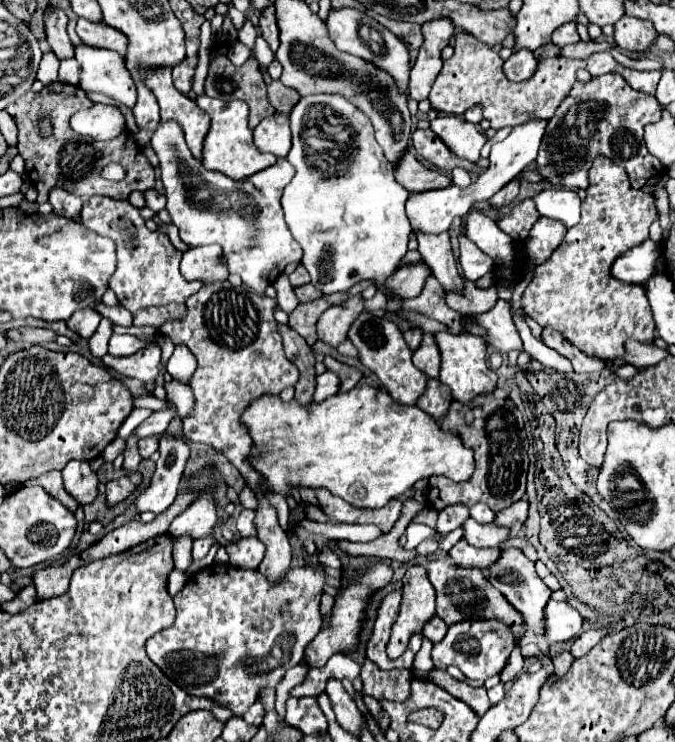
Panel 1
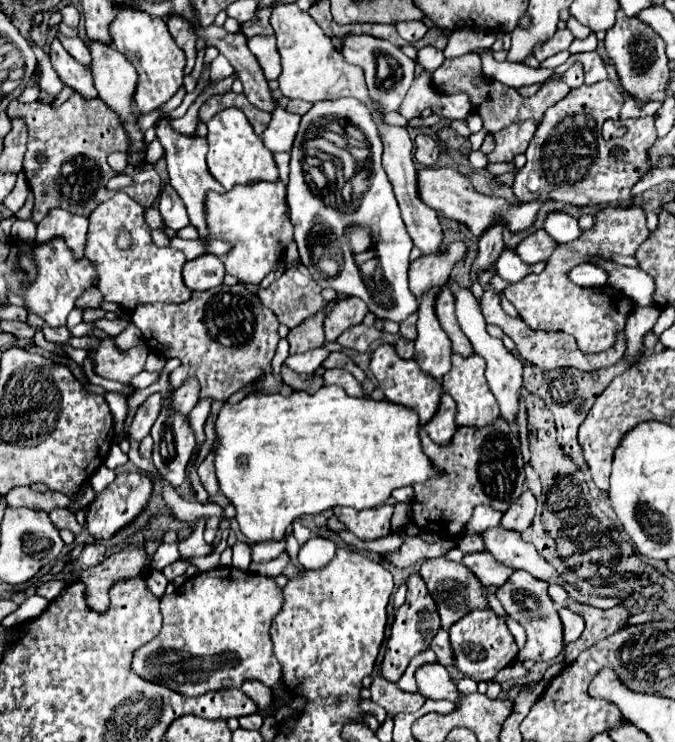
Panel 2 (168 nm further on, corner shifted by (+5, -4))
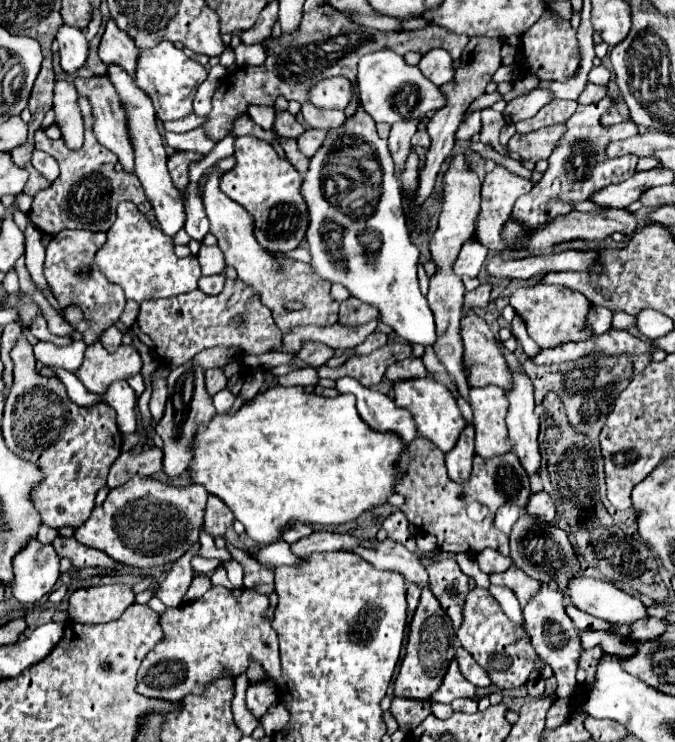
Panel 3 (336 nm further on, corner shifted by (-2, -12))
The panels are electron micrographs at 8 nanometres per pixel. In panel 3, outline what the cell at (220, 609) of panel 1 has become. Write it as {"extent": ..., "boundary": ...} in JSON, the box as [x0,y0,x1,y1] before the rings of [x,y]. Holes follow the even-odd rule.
{"extent":[136,586,280,702],"boundary":[[[212,586],[202,598],[198,598],[192,604],[184,604],[178,608],[166,608],[160,614],[160,626],[162,626],[162,640],[156,644],[152,652],[146,654],[138,668],[138,686],[136,692],[148,698],[166,700],[166,702],[180,702],[188,694],[200,694],[208,684],[216,678],[220,678],[222,668],[238,676],[248,668],[250,656],[254,656],[272,682],[280,676],[280,656],[278,656],[278,636],[272,630],[270,622],[264,618],[264,612],[268,610],[268,596],[258,594],[252,590],[244,590],[240,598],[234,598],[232,592],[228,592],[224,586]]]}

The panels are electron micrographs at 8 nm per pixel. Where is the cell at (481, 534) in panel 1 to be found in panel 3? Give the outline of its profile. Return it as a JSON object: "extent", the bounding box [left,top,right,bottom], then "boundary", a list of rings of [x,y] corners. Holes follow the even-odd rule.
{"extent":[568,576,648,624],"boundary":[[[576,576],[568,586],[568,600],[582,612],[602,618],[610,624],[634,624],[648,618],[648,608],[642,600],[622,592],[610,580],[594,580]]]}

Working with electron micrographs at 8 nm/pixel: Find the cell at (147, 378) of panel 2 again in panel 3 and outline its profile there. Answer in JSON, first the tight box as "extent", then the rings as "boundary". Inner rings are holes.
{"extent":[100,382,137,434],"boundary":[[[112,382],[100,402],[112,406],[118,412],[118,428],[122,434],[132,434],[137,428],[136,396],[134,390],[124,382]]]}

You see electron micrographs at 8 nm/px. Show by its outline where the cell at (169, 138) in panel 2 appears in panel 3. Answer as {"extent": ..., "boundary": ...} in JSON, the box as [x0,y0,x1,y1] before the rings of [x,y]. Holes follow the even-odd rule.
{"extent":[204,172,338,332],"boundary":[[[212,172],[208,176],[208,182],[204,186],[204,208],[210,220],[210,232],[218,238],[218,246],[224,252],[226,266],[234,266],[240,280],[244,284],[252,286],[260,298],[262,304],[270,308],[272,318],[276,326],[284,332],[288,328],[294,328],[294,324],[334,324],[338,320],[338,302],[330,296],[330,280],[324,280],[316,276],[314,268],[310,264],[304,264],[294,258],[276,258],[270,250],[262,248],[254,238],[254,220],[252,216],[234,200],[230,200],[220,188],[218,188],[220,176],[218,172]],[[288,300],[296,300],[304,304],[304,310],[300,312],[288,312],[284,304]]]}

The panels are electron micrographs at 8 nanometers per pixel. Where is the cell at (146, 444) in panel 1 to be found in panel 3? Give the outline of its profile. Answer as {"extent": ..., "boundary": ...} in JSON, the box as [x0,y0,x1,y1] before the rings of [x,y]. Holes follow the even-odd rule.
{"extent":[107,448,162,488],"boundary":[[[148,448],[140,453],[121,452],[110,468],[107,486],[116,488],[134,476],[152,476],[162,468],[162,450]]]}

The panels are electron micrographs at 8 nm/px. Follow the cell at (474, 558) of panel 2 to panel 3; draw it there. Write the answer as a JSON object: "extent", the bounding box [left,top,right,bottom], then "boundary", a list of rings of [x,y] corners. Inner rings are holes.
{"extent":[490,564,540,608],"boundary":[[[512,564],[512,568],[508,568],[508,572],[504,572],[504,574],[492,574],[492,576],[490,576],[490,582],[496,584],[496,586],[506,586],[506,588],[510,588],[510,590],[516,594],[516,598],[518,598],[518,602],[520,602],[522,608],[524,608],[524,606],[538,594],[538,590],[540,590],[540,582],[534,580],[534,578],[530,578],[528,574],[524,574],[524,572],[522,572],[520,568],[516,568],[514,564]]]}

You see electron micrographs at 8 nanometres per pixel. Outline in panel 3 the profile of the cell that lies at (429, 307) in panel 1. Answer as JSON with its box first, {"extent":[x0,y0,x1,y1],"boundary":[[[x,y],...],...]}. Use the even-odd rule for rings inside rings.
{"extent":[462,312,512,392],"boundary":[[[468,312],[462,318],[462,340],[464,340],[464,362],[468,364],[468,384],[476,388],[494,384],[508,392],[508,388],[512,388],[512,376],[508,372],[506,358],[500,352],[500,348],[496,348],[496,338],[492,330],[488,328],[488,324],[474,312]]]}

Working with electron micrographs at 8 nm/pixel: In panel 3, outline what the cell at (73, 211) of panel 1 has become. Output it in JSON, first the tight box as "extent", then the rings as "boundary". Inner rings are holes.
{"extent":[44,230,126,346],"boundary":[[[72,230],[72,232],[60,232],[60,236],[52,238],[52,242],[46,248],[44,276],[54,292],[54,298],[58,300],[58,308],[64,310],[68,306],[78,306],[82,310],[84,320],[90,322],[90,328],[82,332],[82,340],[88,346],[98,342],[100,336],[120,320],[122,310],[126,306],[124,290],[108,282],[108,278],[94,264],[94,254],[104,246],[104,242],[106,242],[104,232]]]}

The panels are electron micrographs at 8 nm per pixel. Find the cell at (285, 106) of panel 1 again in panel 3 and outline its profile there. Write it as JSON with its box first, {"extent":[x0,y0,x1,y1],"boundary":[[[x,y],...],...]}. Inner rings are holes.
{"extent":[302,102,346,130],"boundary":[[[310,102],[302,104],[302,116],[310,128],[322,128],[322,130],[338,128],[346,120],[342,110],[320,110]]]}

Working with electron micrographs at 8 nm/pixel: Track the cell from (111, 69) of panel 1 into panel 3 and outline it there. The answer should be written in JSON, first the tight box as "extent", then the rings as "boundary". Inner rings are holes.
{"extent":[56,24,88,74],"boundary":[[[62,24],[56,34],[58,46],[60,46],[60,64],[66,74],[78,72],[88,58],[88,40],[84,32],[76,26]]]}

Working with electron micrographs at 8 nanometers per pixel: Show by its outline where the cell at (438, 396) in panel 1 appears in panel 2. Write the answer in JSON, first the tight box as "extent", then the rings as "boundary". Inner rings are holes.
{"extent":[423,394,457,444],"boundary":[[[441,394],[441,402],[435,416],[423,428],[437,444],[447,444],[451,440],[457,424],[455,424],[455,400],[449,394]]]}

